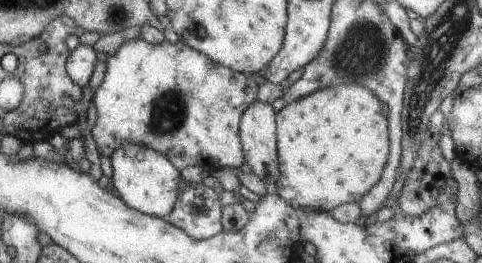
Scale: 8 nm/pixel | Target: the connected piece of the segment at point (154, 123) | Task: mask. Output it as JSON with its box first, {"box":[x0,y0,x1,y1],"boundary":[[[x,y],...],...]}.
{"box":[90,38,259,172],"boundary":[[[142,38],[132,39],[105,59],[105,76],[93,97],[97,121],[90,128],[100,155],[110,156],[124,142],[134,142],[164,154],[180,171],[186,166],[201,166],[211,172],[226,166],[242,166],[245,158],[239,124],[246,108],[257,100],[259,87],[252,75],[236,73],[219,65],[180,39],[176,43],[164,41],[160,44],[148,44]]]}

